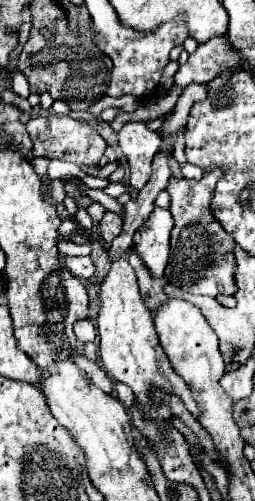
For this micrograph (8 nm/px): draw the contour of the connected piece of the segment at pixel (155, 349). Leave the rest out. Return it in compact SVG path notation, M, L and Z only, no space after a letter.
M121 257L117 263L111 265L107 277L103 283L99 283L99 357L103 369L109 373L111 379L121 381L129 385L139 399L149 409L149 417L153 419L171 419L171 413L167 407L155 409L149 399L149 389L159 387L169 393L175 393L181 397L181 401L187 405L187 411L199 419L199 407L197 401L193 399L187 383L177 375L177 371L171 367L159 339L153 327L153 319L149 309L145 307L139 287L137 287L137 277L133 267L129 267L127 259Z

